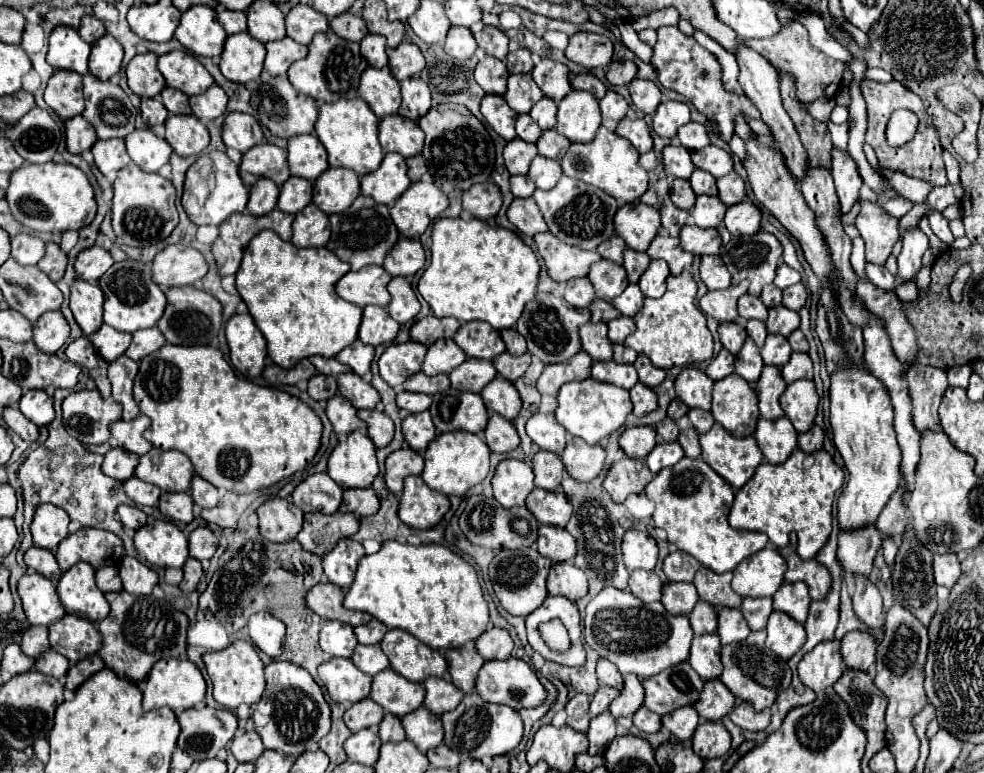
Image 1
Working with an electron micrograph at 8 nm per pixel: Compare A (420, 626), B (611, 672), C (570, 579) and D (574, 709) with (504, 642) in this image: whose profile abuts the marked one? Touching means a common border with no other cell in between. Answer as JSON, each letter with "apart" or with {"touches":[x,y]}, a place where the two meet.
{"A":{"touches":[480,635]},"B":"apart","C":"apart","D":"apart"}

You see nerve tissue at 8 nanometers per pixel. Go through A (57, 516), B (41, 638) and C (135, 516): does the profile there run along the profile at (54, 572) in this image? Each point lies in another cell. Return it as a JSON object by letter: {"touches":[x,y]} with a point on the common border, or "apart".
{"A":{"touches":[44,548]},"B":"apart","C":"apart"}

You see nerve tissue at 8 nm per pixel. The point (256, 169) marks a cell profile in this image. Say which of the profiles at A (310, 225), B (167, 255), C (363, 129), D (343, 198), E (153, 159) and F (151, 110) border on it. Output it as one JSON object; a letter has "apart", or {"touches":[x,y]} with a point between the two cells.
{"A":"apart","B":"apart","C":"apart","D":"apart","E":"apart","F":"apart"}

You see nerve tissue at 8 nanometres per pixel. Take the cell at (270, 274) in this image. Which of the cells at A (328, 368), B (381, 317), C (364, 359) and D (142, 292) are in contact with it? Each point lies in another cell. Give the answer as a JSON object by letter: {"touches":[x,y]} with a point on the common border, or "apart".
{"A":{"touches":[323,356]},"B":{"touches":[360,323]},"C":{"touches":[345,346]},"D":"apart"}

